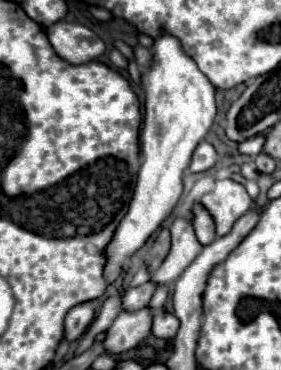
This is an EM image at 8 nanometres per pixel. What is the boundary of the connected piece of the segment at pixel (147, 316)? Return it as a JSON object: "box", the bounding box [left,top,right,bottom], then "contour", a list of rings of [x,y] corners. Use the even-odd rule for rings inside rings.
{"box":[106,307,154,353],"contour":[[[142,307],[138,311],[120,311],[110,329],[106,331],[106,351],[122,353],[134,349],[152,333],[154,311],[150,307]]]}

